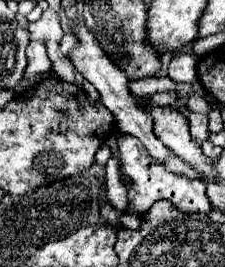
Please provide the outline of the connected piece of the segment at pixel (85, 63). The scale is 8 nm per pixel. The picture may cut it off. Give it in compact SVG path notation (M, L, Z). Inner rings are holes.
M79 19L79 21L75 23L75 35L79 37L79 43L81 43L81 45L79 45L69 57L71 57L73 65L75 65L75 69L81 71L81 75L83 75L89 83L95 85L95 89L97 89L99 95L101 95L103 105L115 115L115 121L117 121L119 131L123 131L123 133L127 133L127 135L135 135L135 137L149 149L149 155L153 155L153 159L159 159L161 163L165 163L165 167L167 167L169 171L173 171L173 173L185 173L185 175L191 175L191 177L201 177L201 175L197 175L197 171L193 171L185 161L177 159L177 155L173 155L173 151L169 151L169 149L157 139L157 135L155 135L155 131L153 131L153 117L151 117L151 113L149 113L149 109L147 109L147 99L141 99L141 97L131 95L131 91L129 91L129 79L125 79L125 73L101 51L101 45L93 39L93 35L89 35L89 29L85 27L83 19Z

